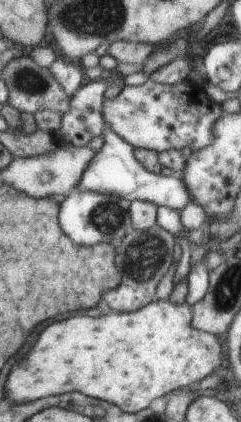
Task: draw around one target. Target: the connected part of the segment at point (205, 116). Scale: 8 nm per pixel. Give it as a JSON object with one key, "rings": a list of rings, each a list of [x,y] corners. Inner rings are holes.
{"rings":[[[149,79],[138,86],[125,85],[118,96],[103,99],[98,102],[98,107],[102,111],[102,117],[108,128],[116,132],[125,142],[135,149],[149,149],[156,153],[170,148],[181,150],[185,146],[190,147],[193,152],[210,145],[214,139],[214,122],[225,114],[219,103],[210,100],[201,87],[195,86],[189,80],[183,80],[174,85],[164,85]]]}

